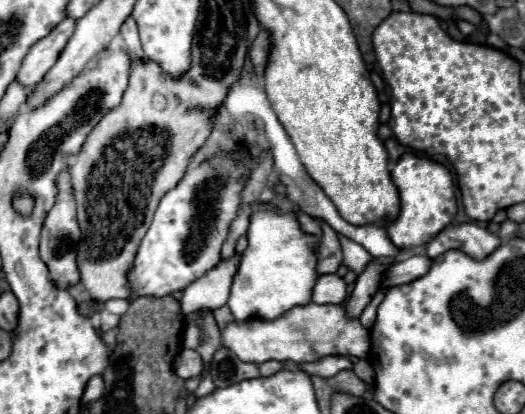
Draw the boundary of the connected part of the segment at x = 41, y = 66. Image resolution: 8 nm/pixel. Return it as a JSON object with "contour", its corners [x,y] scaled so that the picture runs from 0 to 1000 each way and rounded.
{"contour":[[[122,43],[88,92],[80,92],[57,116],[30,188],[50,213],[65,213],[65,203],[72,203],[72,193],[80,193],[80,184],[107,155],[114,126],[126,116],[141,72],[145,72],[145,48]]]}

